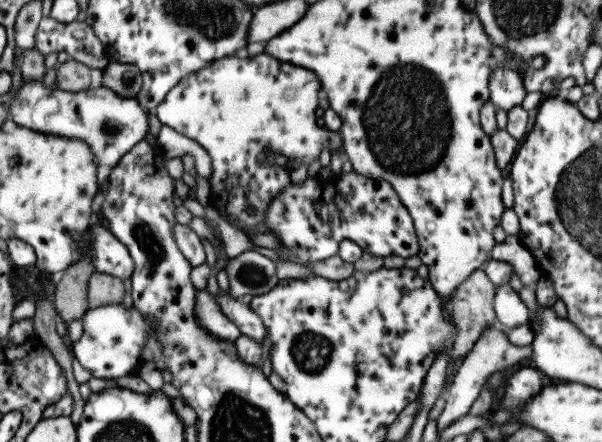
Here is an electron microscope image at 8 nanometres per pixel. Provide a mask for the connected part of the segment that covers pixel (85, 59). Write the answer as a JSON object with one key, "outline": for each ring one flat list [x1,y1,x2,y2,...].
{"outline":[[44,16,35,35,35,48,42,55,66,51,71,60,91,69,104,70,111,62,105,45,85,21,74,20,65,24]]}

